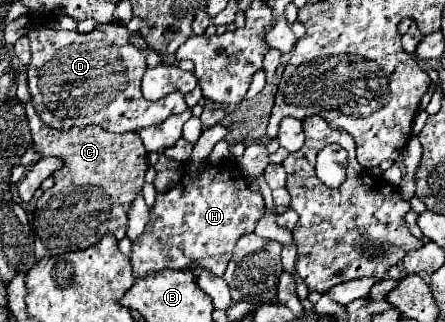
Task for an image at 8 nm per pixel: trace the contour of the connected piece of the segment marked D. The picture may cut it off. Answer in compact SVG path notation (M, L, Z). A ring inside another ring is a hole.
M100 24L90 34L34 26L28 38L32 60L26 74L32 104L38 116L52 128L102 126L110 132L138 132L158 126L168 116L188 108L180 92L172 92L158 102L150 102L142 96L140 80L146 70L146 54L130 44L126 26Z

